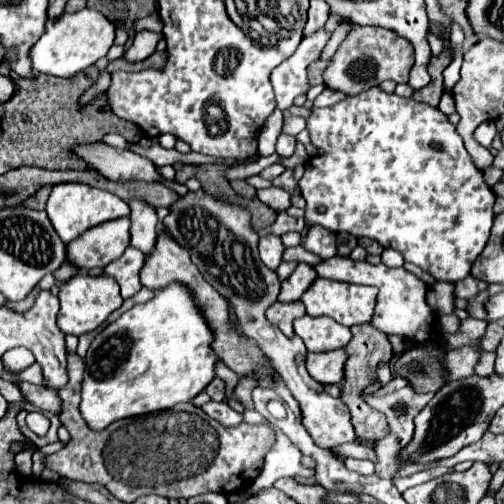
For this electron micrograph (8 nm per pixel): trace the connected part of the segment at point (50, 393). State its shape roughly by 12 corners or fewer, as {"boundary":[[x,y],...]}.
{"boundary":[[23,382],[21,388],[37,408],[61,414],[55,390]]}

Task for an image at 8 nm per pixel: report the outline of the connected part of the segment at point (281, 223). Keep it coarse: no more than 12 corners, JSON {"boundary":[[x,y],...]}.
{"boundary":[[279,212],[275,224],[261,230],[263,234],[281,234],[305,228],[303,218]]}

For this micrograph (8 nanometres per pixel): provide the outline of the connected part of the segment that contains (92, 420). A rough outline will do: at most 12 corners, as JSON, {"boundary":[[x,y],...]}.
{"boundary":[[185,284],[91,342],[93,430],[193,400],[213,330]]}

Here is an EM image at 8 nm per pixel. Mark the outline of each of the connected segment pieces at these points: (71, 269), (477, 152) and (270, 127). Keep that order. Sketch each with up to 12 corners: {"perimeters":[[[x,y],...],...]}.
{"perimeters":[[[63,262],[53,272],[57,284],[67,282],[77,274],[71,262]],[[465,144],[479,170],[493,164],[493,156],[485,146]],[[275,108],[259,134],[259,154],[275,152],[283,112]]]}

